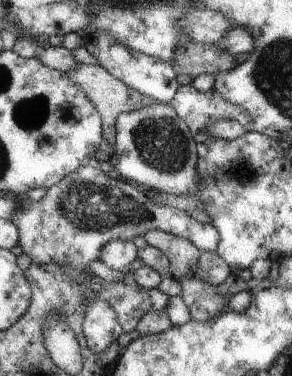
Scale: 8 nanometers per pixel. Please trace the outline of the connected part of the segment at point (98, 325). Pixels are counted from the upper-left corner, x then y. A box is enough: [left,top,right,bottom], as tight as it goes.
[84,298,123,353]

